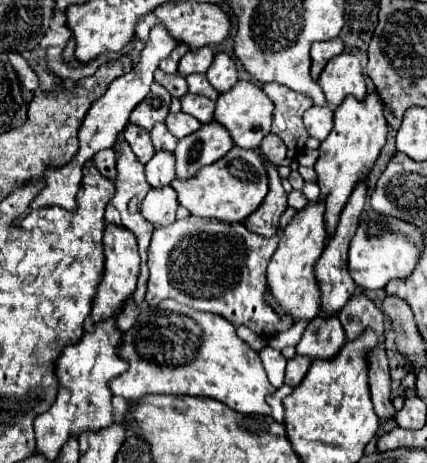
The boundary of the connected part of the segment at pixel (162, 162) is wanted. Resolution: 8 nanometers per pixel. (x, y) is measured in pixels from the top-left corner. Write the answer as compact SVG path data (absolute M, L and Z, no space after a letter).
M156 153L148 163L146 163L146 179L152 187L162 187L162 185L170 185L170 181L174 179L176 171L176 161L174 161L174 153Z

